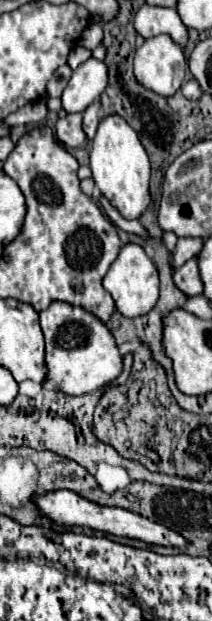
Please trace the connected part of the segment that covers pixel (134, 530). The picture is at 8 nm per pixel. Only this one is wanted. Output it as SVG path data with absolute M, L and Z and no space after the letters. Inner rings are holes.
M56 490L56 492L48 492L48 494L32 494L30 496L32 504L44 514L48 516L52 522L62 524L62 526L88 526L106 534L114 534L114 536L126 536L126 538L136 538L142 540L146 544L160 544L160 546L178 546L184 548L188 542L186 538L180 538L180 534L168 530L166 526L160 526L148 518L140 518L140 514L132 514L128 510L120 510L120 508L112 508L112 506L100 506L96 502L90 502L86 498L82 498L80 494L72 492L72 490Z

